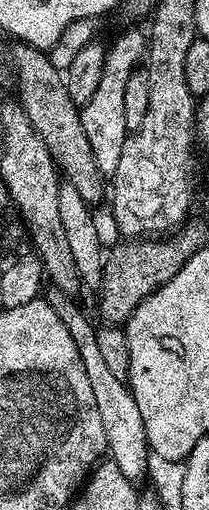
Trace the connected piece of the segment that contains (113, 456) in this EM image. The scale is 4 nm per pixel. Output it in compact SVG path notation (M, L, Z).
M52 285L46 288L45 299L53 307L58 318L66 324L69 335L77 344L78 354L81 355L89 383L92 384L97 409L101 412L101 423L104 424L105 428L110 460L117 463L117 467L124 472L127 479L136 483L142 482L147 475L148 459L151 452L148 436L145 435L144 419L141 416L141 411L138 410L137 401L131 393L130 386L117 379L117 375L110 373L110 368L106 366L105 359L102 358L100 348L98 348L96 337L98 330L96 326L93 327L88 317L76 304L77 301L65 295L60 288Z

